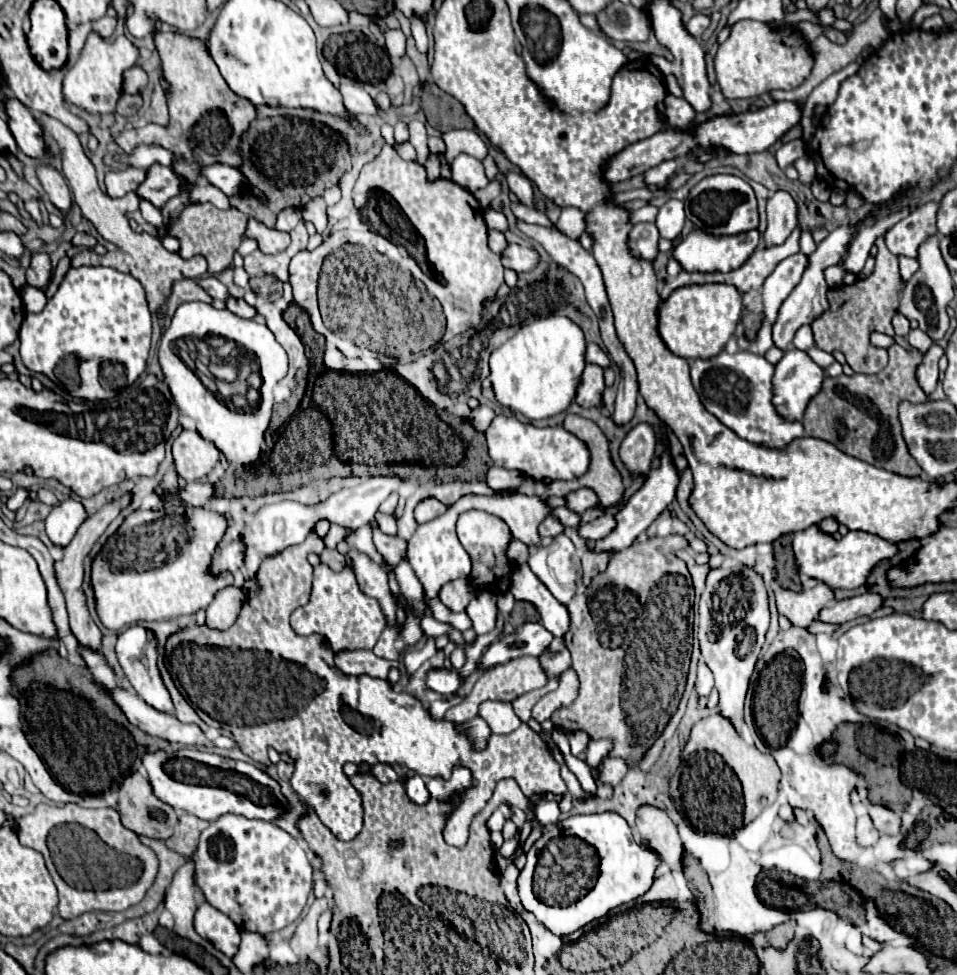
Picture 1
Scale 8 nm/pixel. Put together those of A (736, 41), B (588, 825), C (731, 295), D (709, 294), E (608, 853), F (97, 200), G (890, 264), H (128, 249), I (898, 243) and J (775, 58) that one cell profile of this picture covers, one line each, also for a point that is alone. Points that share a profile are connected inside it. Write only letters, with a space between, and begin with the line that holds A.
A J
B E
C D
F H
G
I

